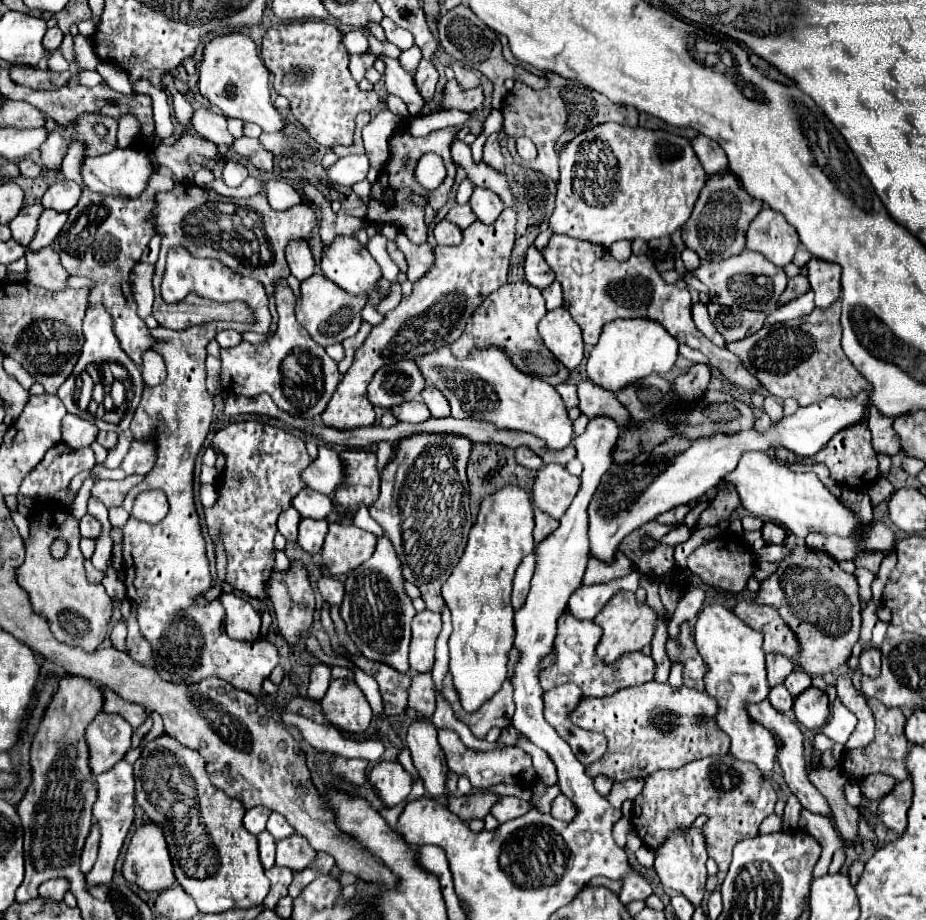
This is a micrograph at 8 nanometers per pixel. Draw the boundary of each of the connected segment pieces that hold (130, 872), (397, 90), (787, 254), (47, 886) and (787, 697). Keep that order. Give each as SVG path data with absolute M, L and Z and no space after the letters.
M159 823L141 825L125 855L123 877L145 891L163 891L175 883L171 855Z
M379 55L377 59L385 61L385 87L387 87L387 93L401 97L407 103L410 116L421 115L425 101L423 101L423 97L415 87L413 75L407 75L407 71L403 71L403 67L399 67L397 59L391 59L391 57L385 57L385 55Z
M765 207L747 229L747 249L765 255L777 267L791 263L799 245L797 231L781 213Z
M51 879L51 881L47 881L47 883L43 883L43 885L39 887L39 895L45 897L45 899L61 901L63 895L67 893L67 889L69 889L67 879Z
M785 685L771 687L767 699L769 699L771 705L773 705L777 711L781 711L781 713L789 713L791 707L793 707L793 697L791 697L791 693L787 691Z

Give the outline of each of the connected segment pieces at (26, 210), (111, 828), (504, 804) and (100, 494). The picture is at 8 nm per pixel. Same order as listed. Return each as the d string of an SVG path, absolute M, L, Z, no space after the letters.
M25 205L19 215L9 223L9 229L13 233L13 239L27 247L37 231L37 219L41 215L43 207L41 205Z
M119 761L113 769L97 775L97 803L93 807L93 817L101 829L101 847L99 857L93 869L85 875L87 883L109 883L115 871L115 861L121 853L123 841L129 833L129 827L135 819L135 795L133 795L133 767L125 761Z
M505 795L505 797L499 799L499 803L495 803L495 807L491 807L491 815L499 823L505 823L509 819L525 815L529 809L531 809L531 805L527 801L515 797L515 795Z
M129 475L123 481L97 481L91 489L91 495L97 497L99 501L103 501L103 505L107 509L111 507L121 507L123 499L127 497L127 493L141 483L145 477L143 475Z

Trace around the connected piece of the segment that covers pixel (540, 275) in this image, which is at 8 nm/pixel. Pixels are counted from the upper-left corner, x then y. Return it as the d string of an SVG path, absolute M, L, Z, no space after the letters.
M535 247L527 249L527 255L525 255L525 277L527 277L527 281L531 285L535 285L539 289L549 287L553 283L553 279L555 279L555 273L545 263L541 251L537 251Z

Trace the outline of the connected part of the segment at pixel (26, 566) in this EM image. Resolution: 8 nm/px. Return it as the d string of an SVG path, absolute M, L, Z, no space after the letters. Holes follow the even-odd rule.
M59 503L51 505L45 515L37 515L35 523L31 523L31 535L25 543L25 563L17 569L17 581L29 593L37 615L47 619L55 639L71 647L83 647L83 651L91 653L107 637L113 603L103 585L87 583L83 569L85 557L79 551L79 539L81 535L77 521L69 515L69 511ZM55 539L63 539L67 543L67 555L63 559L55 559L51 555L51 545Z

